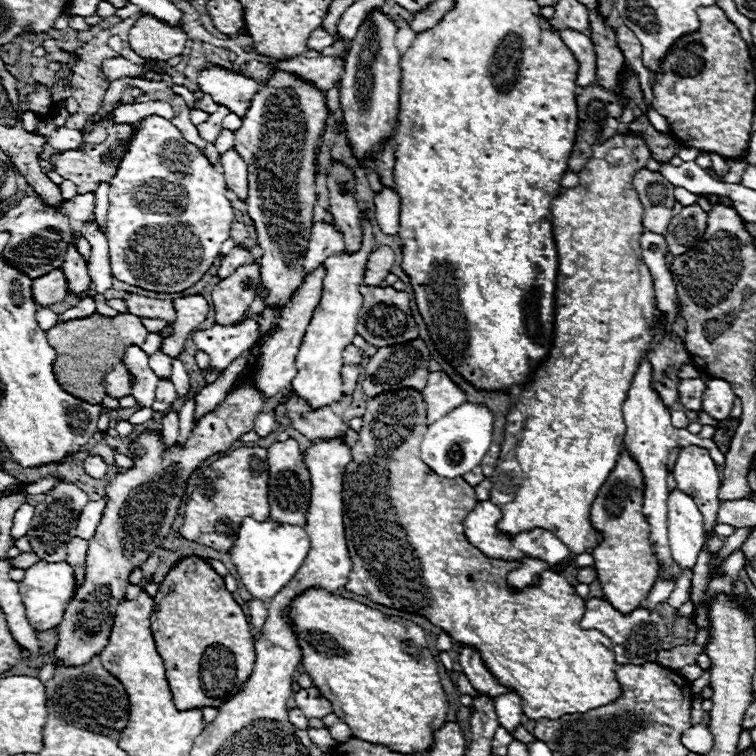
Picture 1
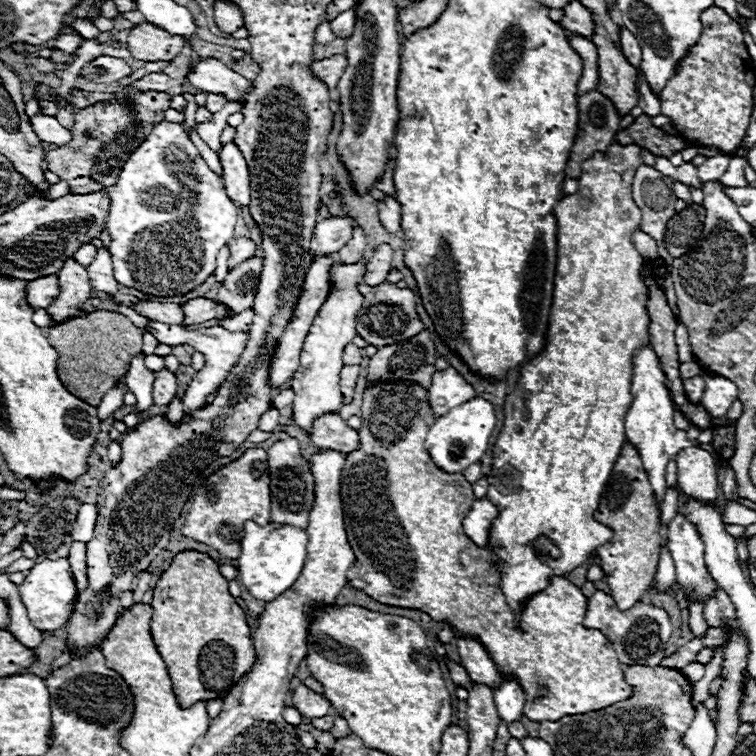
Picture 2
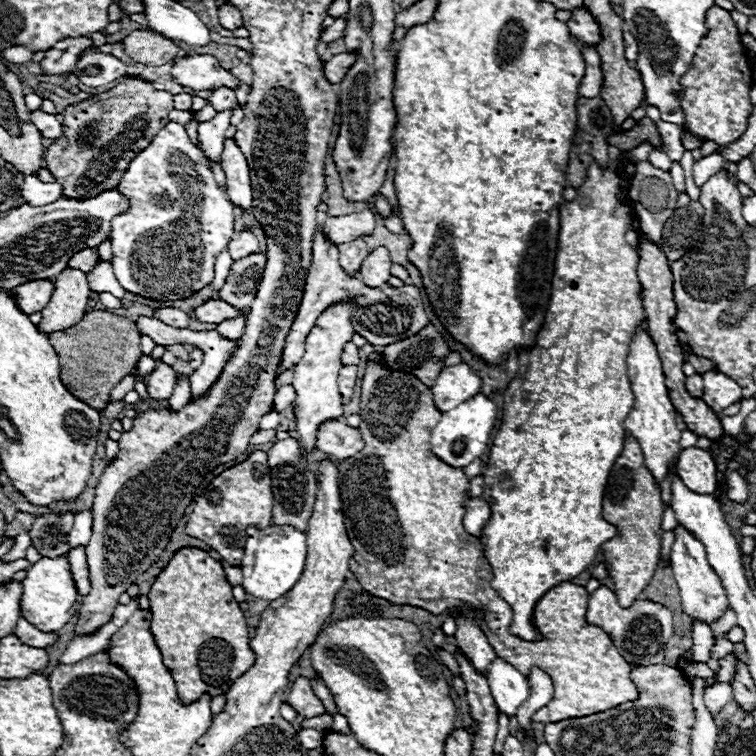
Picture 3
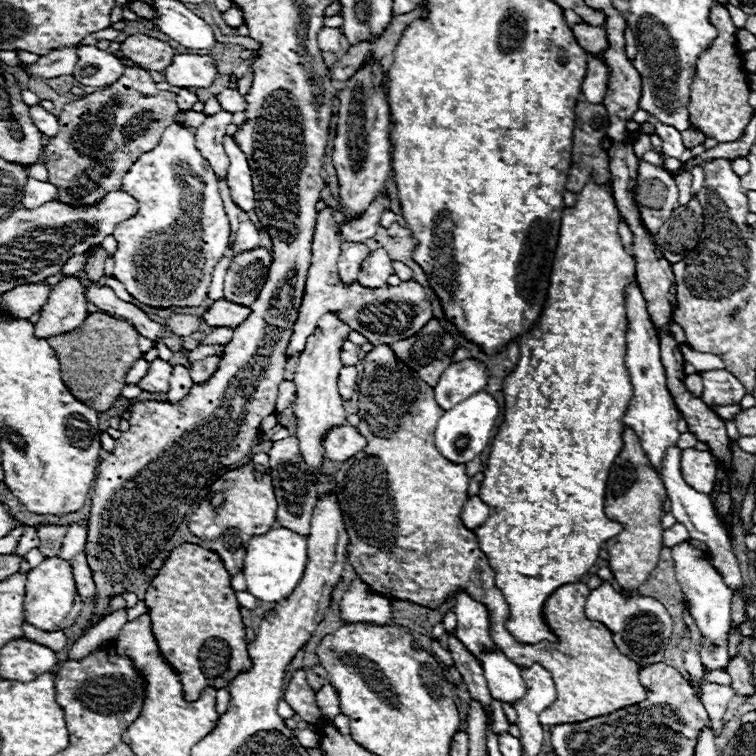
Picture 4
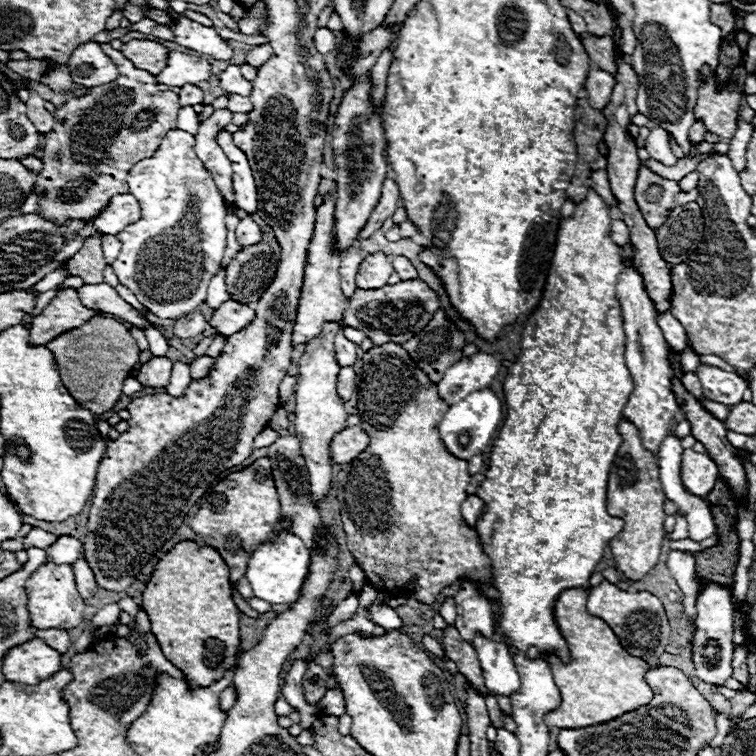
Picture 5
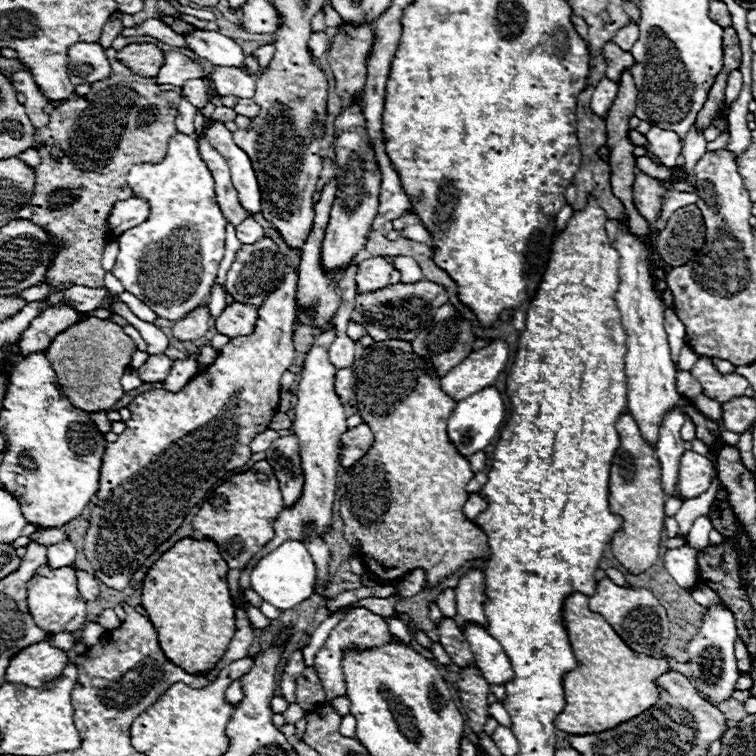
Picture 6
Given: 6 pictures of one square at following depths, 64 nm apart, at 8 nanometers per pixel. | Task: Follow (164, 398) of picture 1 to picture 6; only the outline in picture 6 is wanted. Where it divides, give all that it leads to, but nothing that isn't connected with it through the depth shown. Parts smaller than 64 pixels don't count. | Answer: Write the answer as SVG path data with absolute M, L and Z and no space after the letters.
M150 354L150 358L136 368L136 374L142 382L162 382L170 372L172 360L166 354Z

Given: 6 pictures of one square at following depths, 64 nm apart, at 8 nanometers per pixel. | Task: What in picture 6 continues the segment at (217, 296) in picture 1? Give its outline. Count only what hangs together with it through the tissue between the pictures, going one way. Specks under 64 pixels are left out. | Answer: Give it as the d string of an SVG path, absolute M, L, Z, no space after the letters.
M264 236L254 244L242 246L236 252L236 258L234 258L234 262L228 270L228 276L226 276L226 290L232 294L232 298L236 302L252 304L252 306L260 308L264 298L270 292L274 292L278 288L278 284L284 280L286 272L288 272L288 262L284 258L284 254L278 250L278 246L268 236Z

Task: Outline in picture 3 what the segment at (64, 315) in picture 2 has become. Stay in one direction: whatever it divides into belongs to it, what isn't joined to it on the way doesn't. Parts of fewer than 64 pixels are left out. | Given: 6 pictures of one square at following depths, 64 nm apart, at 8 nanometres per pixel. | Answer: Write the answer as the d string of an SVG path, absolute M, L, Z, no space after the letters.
M62 270L54 282L54 294L48 306L42 310L38 330L50 334L76 326L86 314L90 294L92 290L88 288L88 280L80 270Z

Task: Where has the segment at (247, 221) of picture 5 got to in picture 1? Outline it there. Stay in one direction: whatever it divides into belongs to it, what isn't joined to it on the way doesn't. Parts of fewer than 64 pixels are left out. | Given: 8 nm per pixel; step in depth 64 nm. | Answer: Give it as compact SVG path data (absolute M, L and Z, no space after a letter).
M236 244L236 246L232 248L232 252L222 260L216 276L222 280L222 278L226 278L228 274L232 274L236 268L240 268L244 262L252 262L250 252L248 252L248 248L246 248L244 244Z

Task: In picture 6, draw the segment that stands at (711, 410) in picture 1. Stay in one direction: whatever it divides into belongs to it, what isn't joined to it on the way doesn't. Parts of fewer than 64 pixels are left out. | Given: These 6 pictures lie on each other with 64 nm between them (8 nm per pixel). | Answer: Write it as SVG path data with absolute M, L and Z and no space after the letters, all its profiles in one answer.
M698 358L696 364L690 368L690 374L702 384L704 394L718 402L728 402L730 398L744 394L744 390L748 388L748 380L744 376L722 376L718 370L714 370L710 358Z

